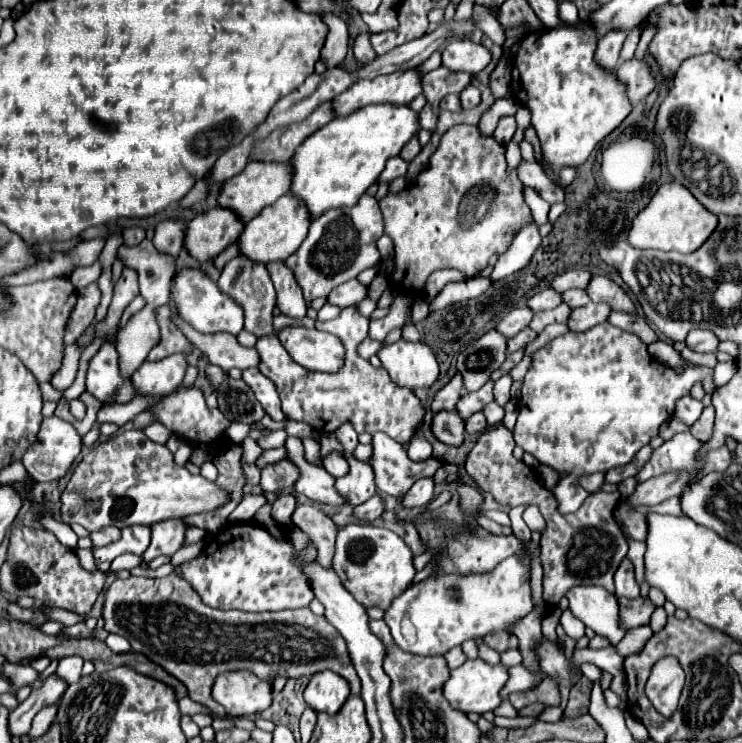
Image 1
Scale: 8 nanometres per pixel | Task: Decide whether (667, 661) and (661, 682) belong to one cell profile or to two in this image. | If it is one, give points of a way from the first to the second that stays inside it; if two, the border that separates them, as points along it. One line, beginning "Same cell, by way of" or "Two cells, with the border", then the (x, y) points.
Same cell, by way of (665, 672)

